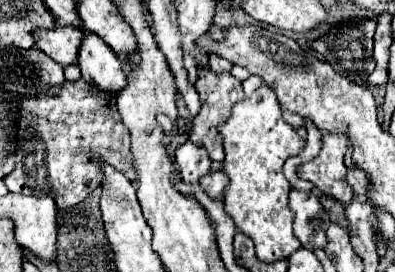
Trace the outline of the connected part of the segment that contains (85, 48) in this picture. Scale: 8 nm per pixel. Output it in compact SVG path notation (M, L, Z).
M84 34L78 50L78 66L82 78L98 86L102 92L118 92L126 82L120 58L96 34Z

